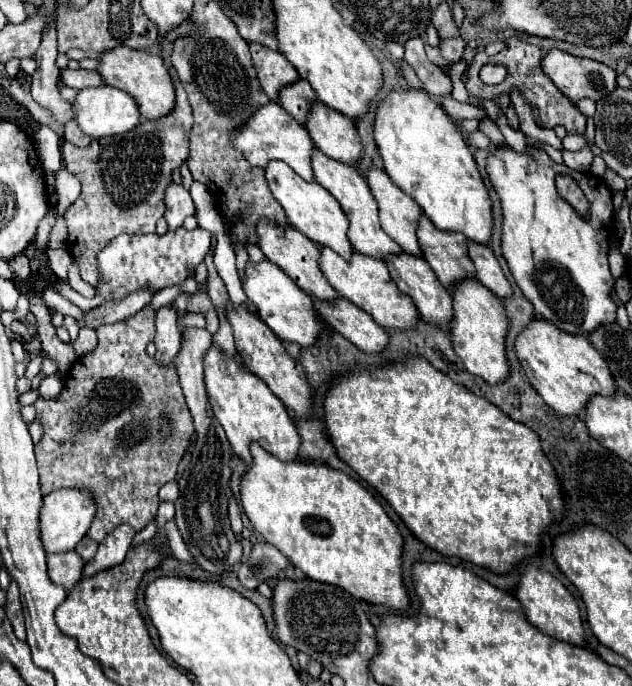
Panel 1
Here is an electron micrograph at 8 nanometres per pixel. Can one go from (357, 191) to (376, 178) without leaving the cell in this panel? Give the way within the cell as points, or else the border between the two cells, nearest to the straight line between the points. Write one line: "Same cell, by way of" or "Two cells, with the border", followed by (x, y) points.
Two cells, with the border (365, 178), (373, 198), (377, 201), (381, 228), (399, 244), (402, 251)

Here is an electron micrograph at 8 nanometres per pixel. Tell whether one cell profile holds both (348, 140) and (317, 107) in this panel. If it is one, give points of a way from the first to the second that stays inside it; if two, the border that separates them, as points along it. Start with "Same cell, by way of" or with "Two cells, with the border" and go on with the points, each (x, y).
Same cell, by way of (347, 135), (331, 131)

